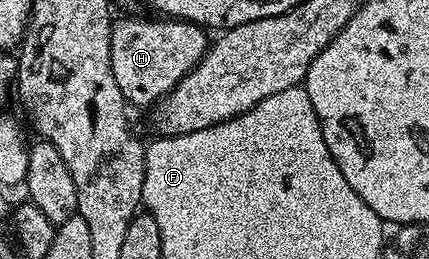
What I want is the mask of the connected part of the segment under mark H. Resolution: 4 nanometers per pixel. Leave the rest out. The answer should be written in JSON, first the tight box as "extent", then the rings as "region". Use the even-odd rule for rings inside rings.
{"extent":[109,18,209,107],"region":[[[119,18],[111,23],[109,36],[109,56],[113,64],[113,77],[117,79],[117,88],[121,88],[124,103],[135,106],[154,107],[160,98],[171,93],[171,89],[202,60],[209,49],[208,31],[194,22],[182,20],[159,20],[150,22],[147,18]]]}

